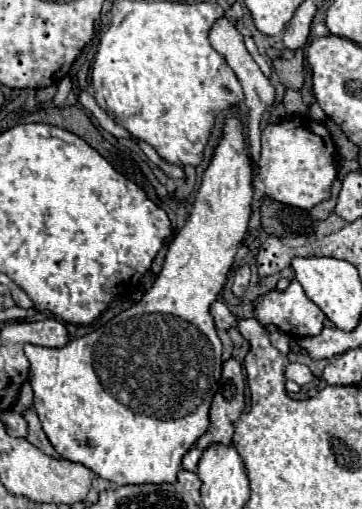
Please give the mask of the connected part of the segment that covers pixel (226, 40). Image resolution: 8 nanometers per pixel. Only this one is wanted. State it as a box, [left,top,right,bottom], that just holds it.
[209,18,275,174]

